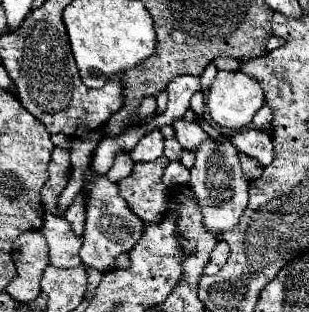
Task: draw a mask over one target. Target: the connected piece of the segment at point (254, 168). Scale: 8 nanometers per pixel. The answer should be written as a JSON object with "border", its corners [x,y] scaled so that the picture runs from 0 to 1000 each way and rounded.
{"border":[[[777,490],[777,516],[783,516],[783,542],[790,542],[790,561],[803,580],[822,580],[848,561],[848,529],[828,510],[803,503],[796,490]]]}

